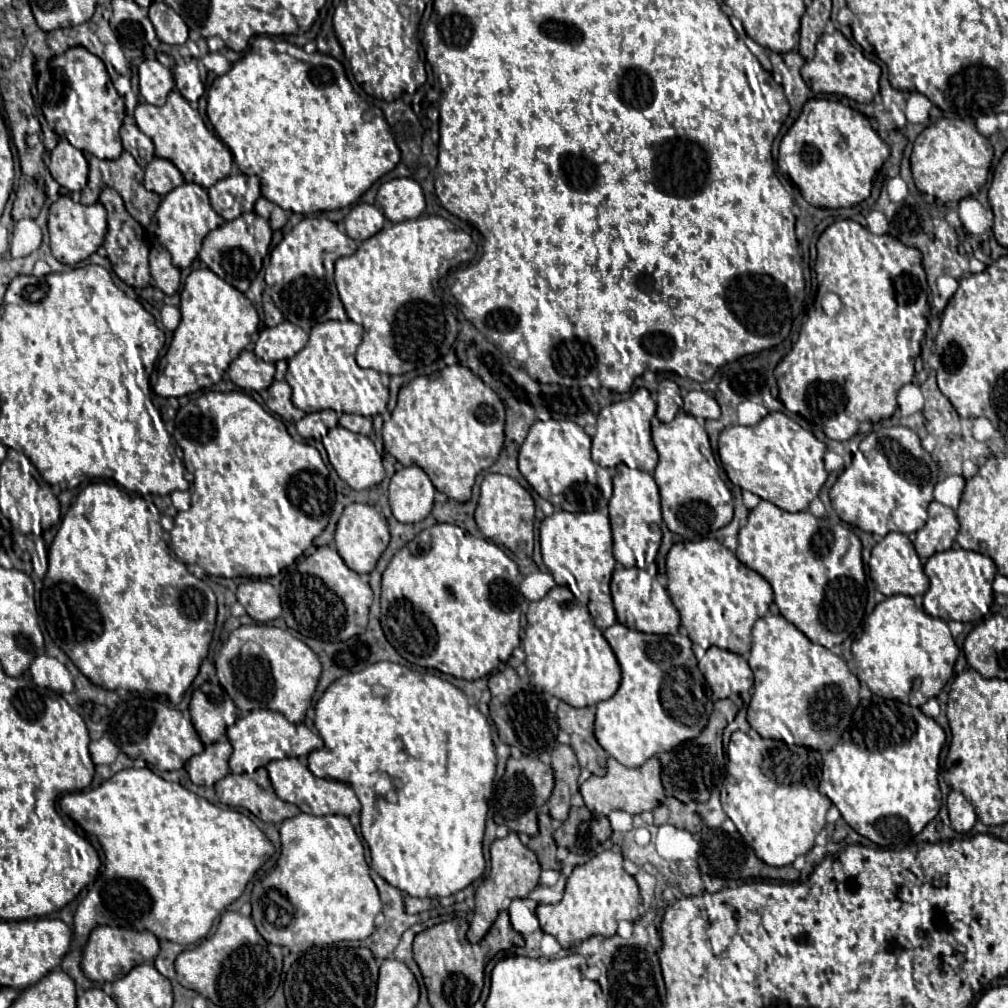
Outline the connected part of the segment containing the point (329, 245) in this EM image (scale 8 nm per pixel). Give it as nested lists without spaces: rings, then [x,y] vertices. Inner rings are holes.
[[[323,213],[304,217],[270,252],[269,268],[265,272],[267,294],[273,298],[285,320],[301,326],[305,332],[327,320],[347,320],[333,282],[333,264],[337,258],[351,256],[355,250],[357,244]]]

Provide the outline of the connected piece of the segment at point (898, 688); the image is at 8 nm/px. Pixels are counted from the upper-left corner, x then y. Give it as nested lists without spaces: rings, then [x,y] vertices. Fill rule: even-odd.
[[[889,596],[885,602],[877,604],[877,608],[871,612],[871,616],[865,622],[865,632],[859,640],[851,646],[853,656],[859,666],[857,678],[869,686],[869,690],[881,698],[893,698],[911,706],[923,706],[929,698],[935,698],[947,680],[953,676],[953,666],[957,660],[960,649],[955,646],[947,622],[941,618],[933,618],[925,614],[921,608],[915,606],[911,596]]]

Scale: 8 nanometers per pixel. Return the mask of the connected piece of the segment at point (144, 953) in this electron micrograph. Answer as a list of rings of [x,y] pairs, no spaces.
[[[97,926],[91,932],[91,936],[87,940],[87,946],[83,950],[81,968],[83,968],[87,978],[103,984],[103,982],[113,982],[117,978],[123,978],[137,964],[143,964],[143,962],[151,964],[157,954],[159,954],[159,940],[151,932],[137,932],[137,930],[129,930],[129,928]]]

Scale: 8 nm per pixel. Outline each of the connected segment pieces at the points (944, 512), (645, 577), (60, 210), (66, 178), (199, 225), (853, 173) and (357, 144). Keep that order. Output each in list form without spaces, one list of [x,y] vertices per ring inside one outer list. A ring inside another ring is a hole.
[[[931,502],[929,520],[917,532],[917,538],[915,538],[915,550],[921,562],[927,562],[927,558],[931,558],[937,552],[949,550],[955,542],[957,530],[959,530],[959,522],[955,518],[955,512],[949,506]]]
[[[621,562],[615,564],[611,578],[611,596],[615,604],[615,614],[619,624],[645,632],[645,634],[677,634],[679,630],[679,612],[675,610],[667,590],[657,582],[657,565],[655,562],[647,570],[639,568],[625,568]],[[653,577],[653,578],[651,578]]]
[[[59,196],[57,202],[51,204],[49,208],[49,238],[51,238],[51,252],[53,256],[69,266],[75,266],[77,262],[89,258],[101,244],[107,232],[107,212],[105,208],[97,202],[93,206],[83,206],[75,204],[69,196]]]
[[[65,138],[53,148],[49,170],[51,176],[69,192],[81,192],[87,186],[87,160],[83,152],[65,142]]]
[[[181,184],[175,190],[171,190],[167,196],[163,196],[157,212],[155,212],[155,220],[157,220],[157,240],[161,246],[165,246],[173,258],[173,266],[177,268],[187,268],[191,266],[191,262],[197,258],[199,250],[201,250],[201,242],[205,238],[205,234],[209,234],[211,230],[215,230],[217,226],[223,224],[223,218],[211,208],[209,204],[209,196],[207,190],[197,186],[197,184]]]
[[[813,98],[803,106],[799,118],[789,128],[789,132],[783,136],[779,154],[781,154],[781,162],[787,168],[787,174],[797,184],[803,198],[811,206],[815,206],[815,208],[849,208],[849,206],[855,206],[869,198],[871,188],[873,188],[873,178],[889,156],[889,146],[881,140],[877,130],[873,130],[869,118],[865,118],[857,110],[841,104],[839,100]]]
[[[255,36],[253,42],[251,42],[251,48],[249,52],[237,60],[233,64],[233,68],[215,78],[211,88],[207,91],[207,118],[209,122],[213,124],[217,136],[229,146],[231,154],[233,154],[233,160],[235,164],[239,166],[239,170],[243,174],[255,174],[259,180],[261,180],[261,194],[271,200],[273,204],[281,206],[283,210],[291,210],[291,212],[297,212],[297,214],[311,214],[311,212],[327,212],[327,210],[337,210],[337,208],[345,208],[345,206],[351,206],[353,202],[357,202],[367,190],[369,186],[379,180],[383,174],[387,174],[389,170],[393,170],[401,158],[401,152],[395,144],[395,138],[389,130],[389,124],[385,120],[385,116],[381,112],[375,112],[351,86],[351,82],[347,80],[347,74],[345,74],[345,68],[339,60],[335,60],[333,56],[327,56],[327,54],[319,54],[315,52],[313,54],[313,62],[311,62],[311,56],[299,48],[299,46],[293,46],[285,40],[273,40],[269,36]]]

